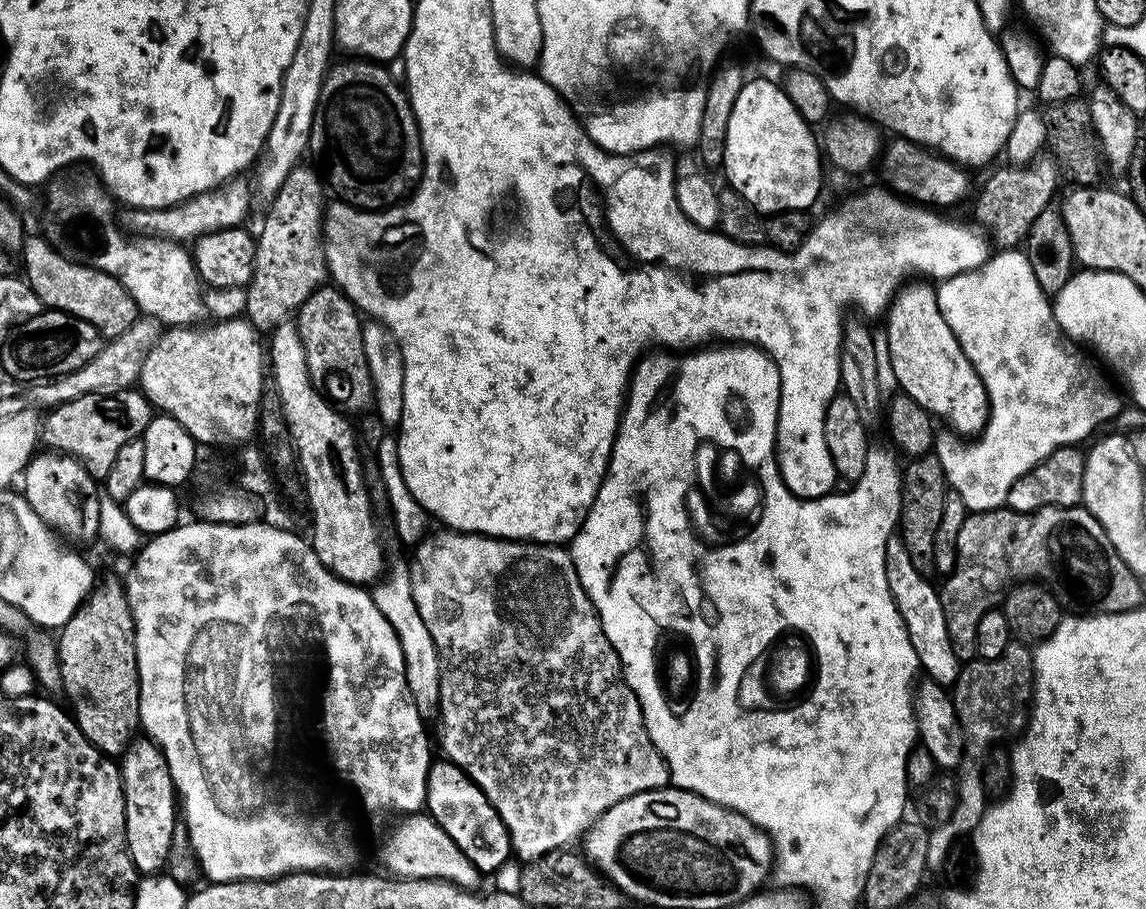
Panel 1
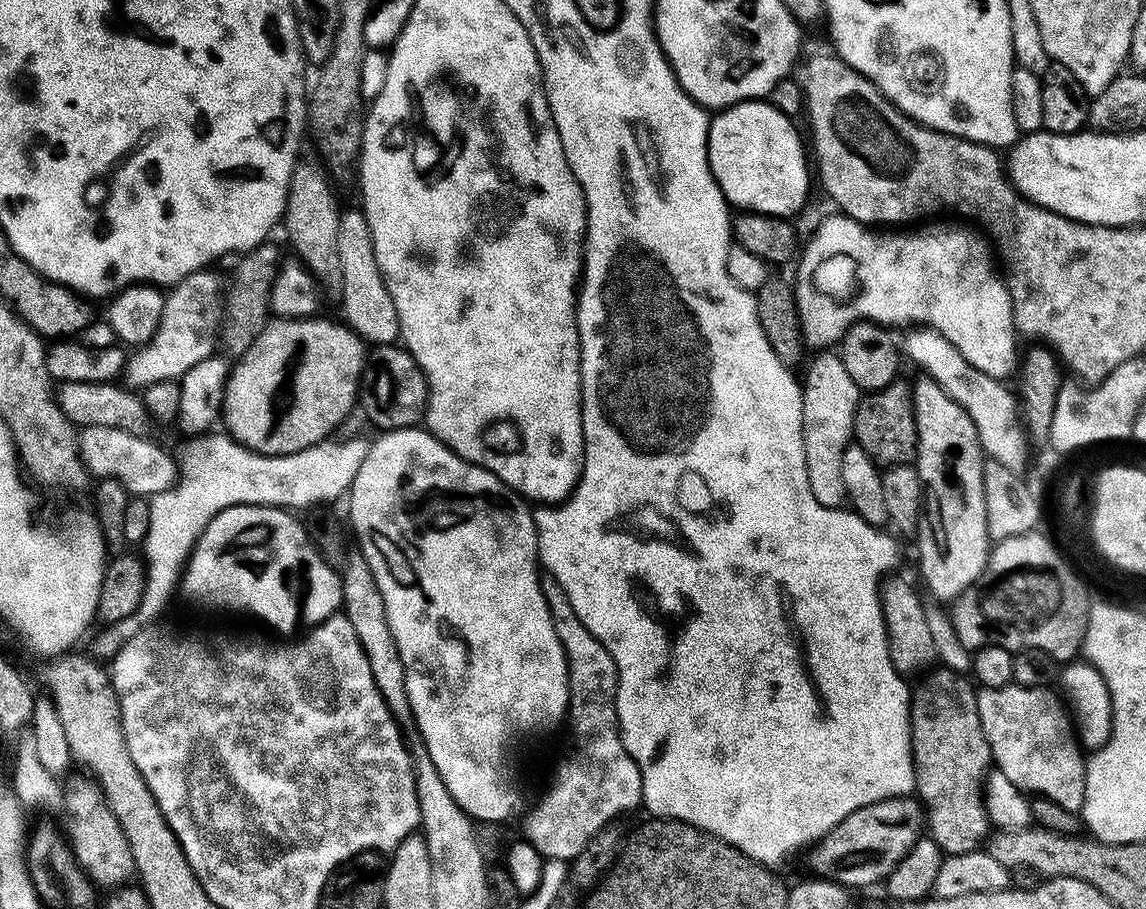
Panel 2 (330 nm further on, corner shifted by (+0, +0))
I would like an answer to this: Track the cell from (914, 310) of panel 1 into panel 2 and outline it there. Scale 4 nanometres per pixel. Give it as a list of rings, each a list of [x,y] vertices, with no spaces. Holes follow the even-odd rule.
[[[927,378],[912,384],[912,405],[916,411],[918,446],[914,466],[924,484],[924,507],[920,517],[920,531],[914,537],[916,552],[920,555],[920,576],[928,587],[933,601],[955,601],[973,582],[981,579],[989,567],[990,541],[986,526],[986,498],[982,490],[982,474],[986,453],[980,447],[978,430],[966,410]]]

